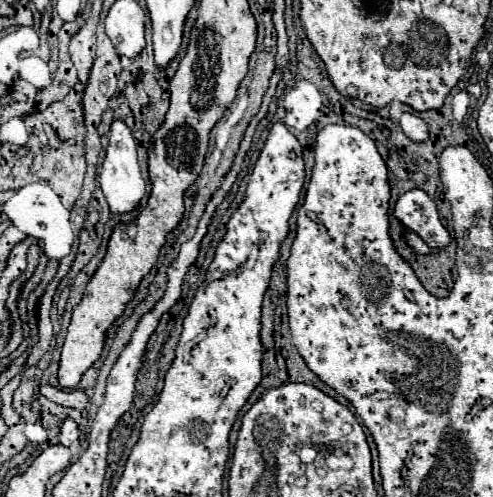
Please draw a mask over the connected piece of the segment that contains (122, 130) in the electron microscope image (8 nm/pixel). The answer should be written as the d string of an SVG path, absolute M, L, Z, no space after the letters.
M113 121L113 125L111 125L109 147L107 147L105 161L101 165L99 185L101 185L101 191L103 191L105 199L107 199L109 209L111 209L113 215L133 211L141 203L141 199L145 195L145 181L141 179L141 171L139 171L139 163L137 163L135 139L131 137L131 131L123 121Z

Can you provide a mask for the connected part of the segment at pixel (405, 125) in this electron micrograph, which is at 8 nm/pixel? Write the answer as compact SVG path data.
M403 113L401 119L401 129L403 133L409 137L409 139L417 139L417 141L425 141L429 137L429 129L427 129L427 123L421 121L419 117L415 117L413 113Z

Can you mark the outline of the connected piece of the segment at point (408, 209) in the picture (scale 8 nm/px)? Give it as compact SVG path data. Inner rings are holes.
M411 189L395 205L397 219L415 231L431 249L443 249L451 243L449 231L441 225L435 203L421 189Z

